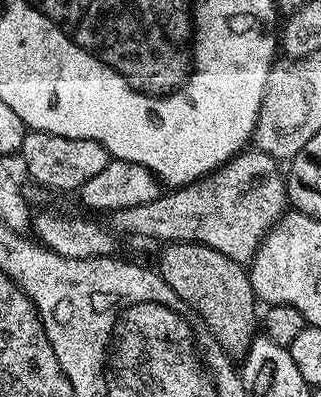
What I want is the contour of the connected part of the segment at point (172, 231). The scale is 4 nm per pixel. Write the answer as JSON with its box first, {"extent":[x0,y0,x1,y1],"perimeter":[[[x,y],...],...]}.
{"extent":[111,151,289,266],"perimeter":[[[242,151],[227,165],[222,165],[216,173],[174,191],[166,192],[151,199],[151,203],[139,203],[139,207],[127,207],[112,214],[111,221],[121,233],[130,233],[133,237],[150,237],[160,243],[199,243],[235,259],[235,263],[248,266],[263,243],[265,236],[277,226],[285,216],[289,205],[289,196],[285,190],[286,174],[282,162],[276,157],[260,151]]]}

